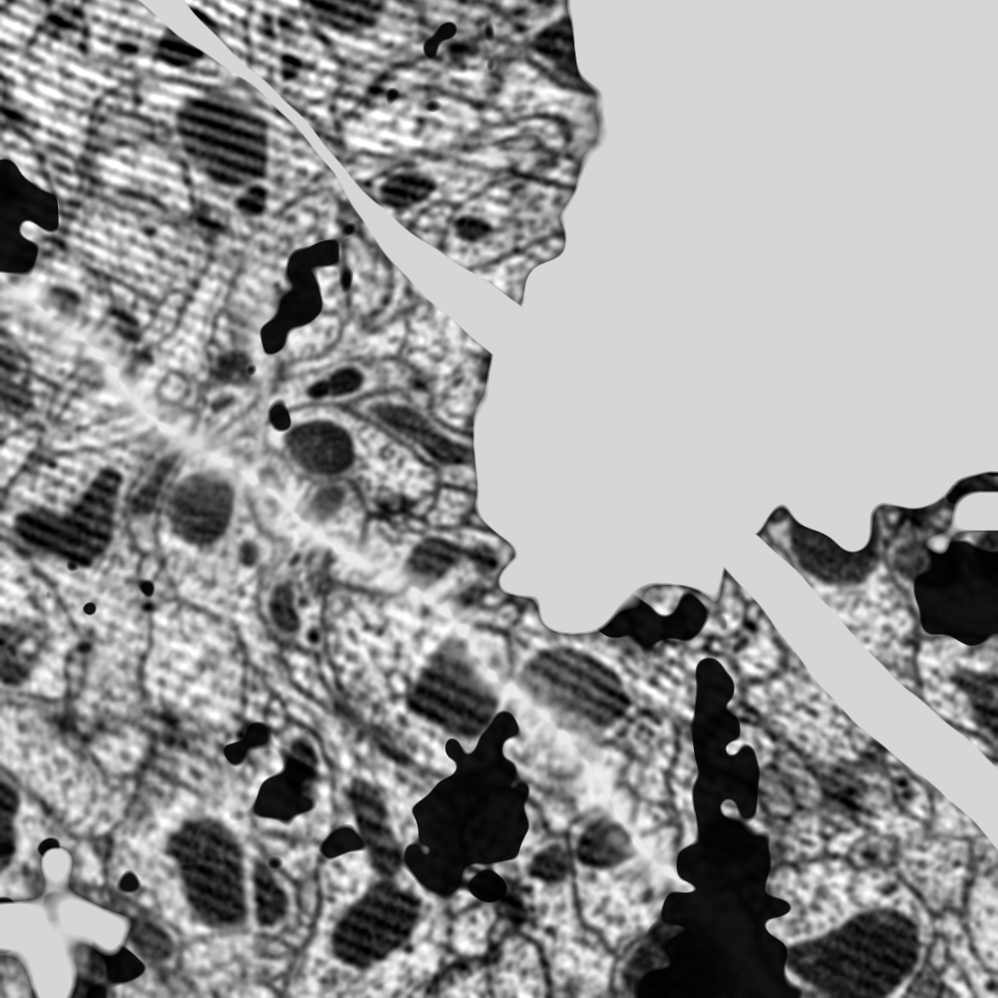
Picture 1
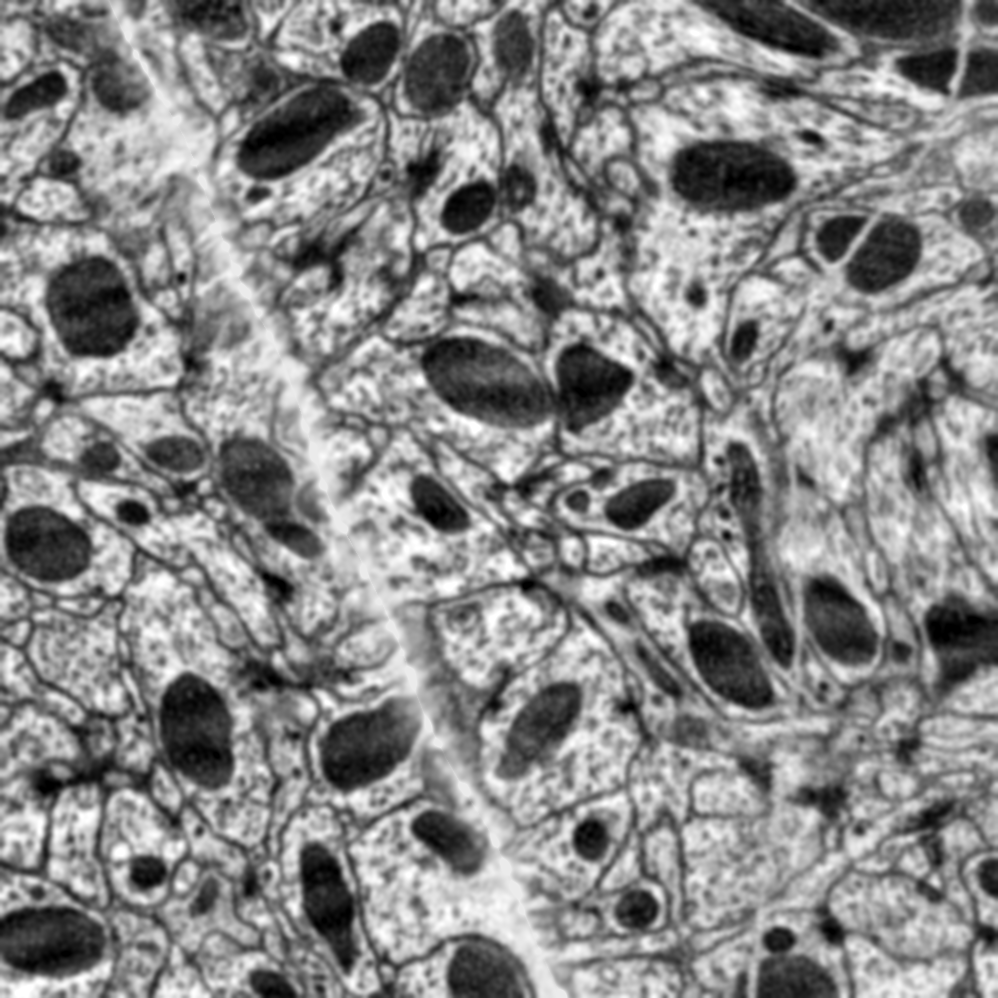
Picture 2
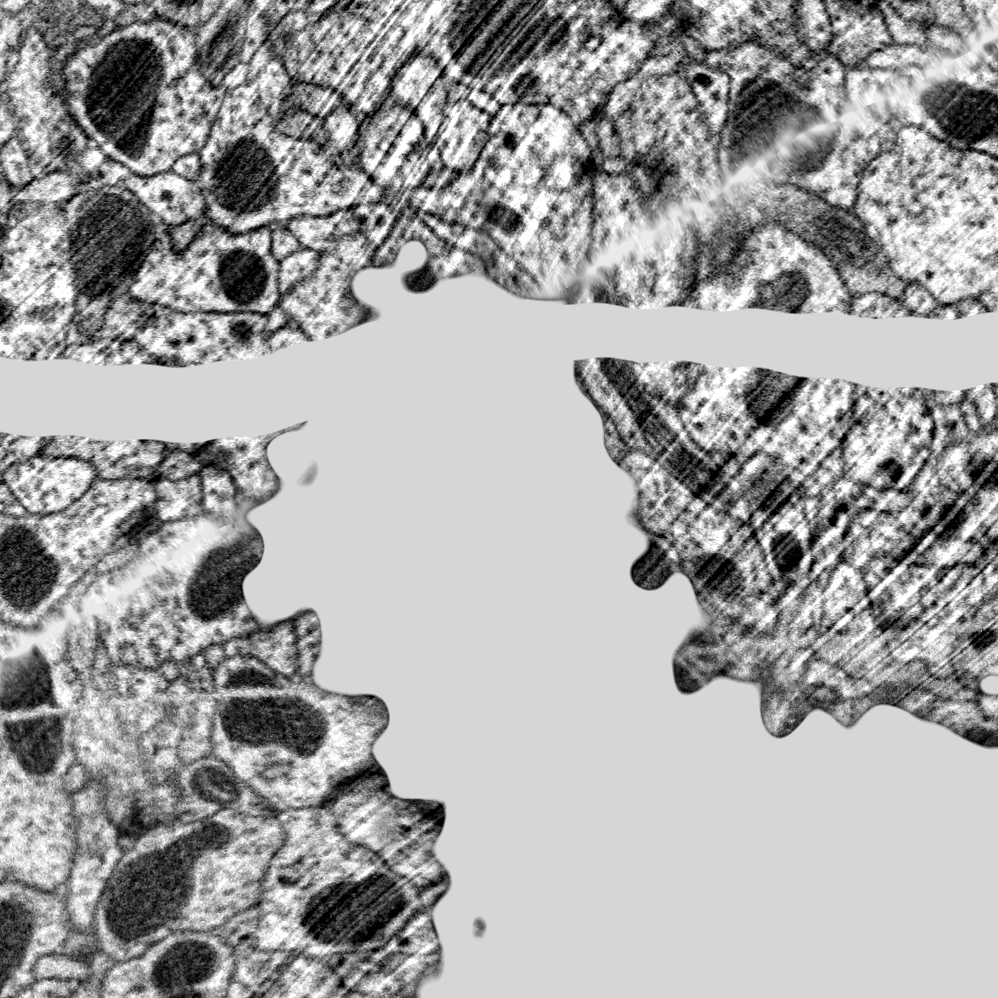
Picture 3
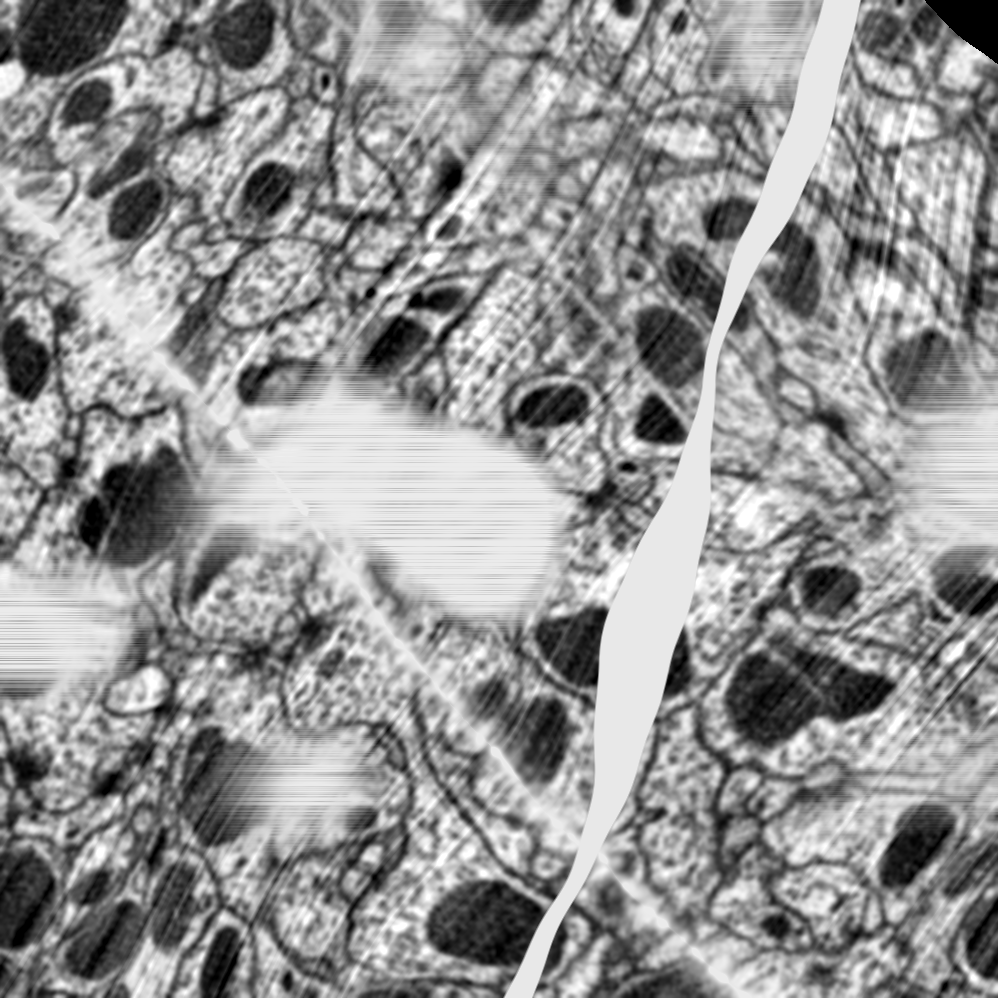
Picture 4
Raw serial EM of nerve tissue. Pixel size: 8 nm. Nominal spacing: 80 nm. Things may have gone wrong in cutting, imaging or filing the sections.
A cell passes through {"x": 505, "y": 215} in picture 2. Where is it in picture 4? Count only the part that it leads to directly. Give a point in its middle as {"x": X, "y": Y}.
{"x": 680, "y": 782}

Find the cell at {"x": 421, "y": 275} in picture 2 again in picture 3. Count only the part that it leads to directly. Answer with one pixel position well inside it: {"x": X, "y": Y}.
{"x": 321, "y": 233}

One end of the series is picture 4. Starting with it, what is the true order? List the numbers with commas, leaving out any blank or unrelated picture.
4, 3, 1, 2

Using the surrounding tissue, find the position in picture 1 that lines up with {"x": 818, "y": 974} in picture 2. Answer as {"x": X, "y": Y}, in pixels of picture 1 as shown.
{"x": 210, "y": 176}

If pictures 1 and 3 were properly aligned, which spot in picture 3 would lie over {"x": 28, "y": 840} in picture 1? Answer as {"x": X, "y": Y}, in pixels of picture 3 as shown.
{"x": 338, "y": 869}

